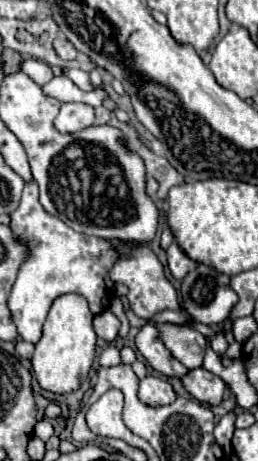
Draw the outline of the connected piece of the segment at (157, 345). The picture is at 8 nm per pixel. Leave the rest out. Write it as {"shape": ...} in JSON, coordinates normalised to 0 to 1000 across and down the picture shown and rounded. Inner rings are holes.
{"shape":[[[566,705],[543,714],[543,722],[527,731],[527,753],[566,774],[574,792],[589,800],[605,800],[612,809],[628,809],[643,818],[690,818],[690,822],[705,822],[729,809],[729,800],[713,792],[698,792],[698,783],[682,783],[651,766],[651,757],[636,757],[636,744],[605,731],[597,705]]]}

